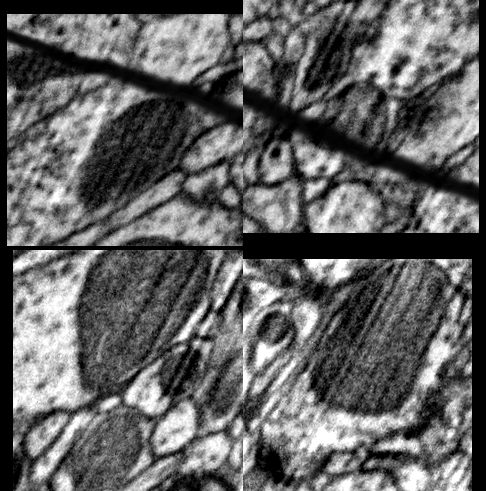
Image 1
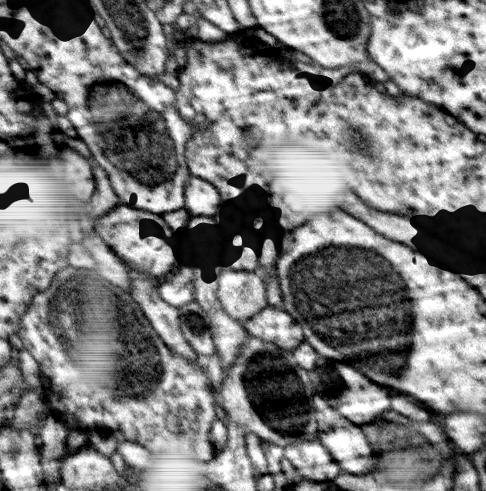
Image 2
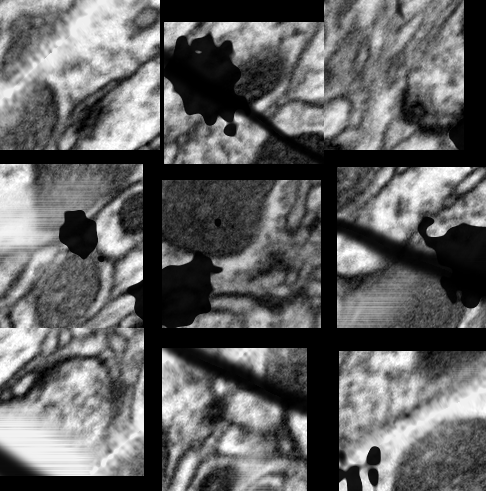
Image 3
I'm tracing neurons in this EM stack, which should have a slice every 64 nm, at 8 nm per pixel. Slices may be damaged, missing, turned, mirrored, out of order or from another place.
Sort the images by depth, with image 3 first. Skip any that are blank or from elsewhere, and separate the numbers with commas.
3, 1, 2

